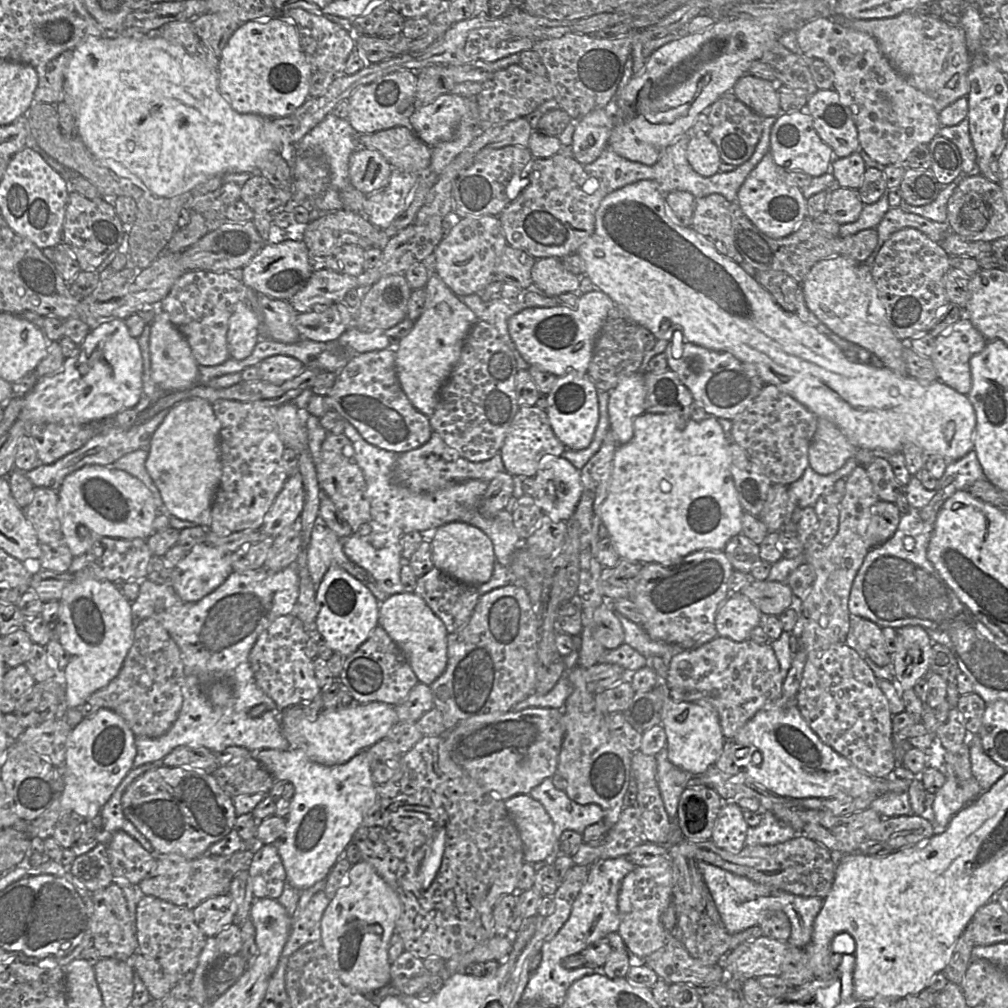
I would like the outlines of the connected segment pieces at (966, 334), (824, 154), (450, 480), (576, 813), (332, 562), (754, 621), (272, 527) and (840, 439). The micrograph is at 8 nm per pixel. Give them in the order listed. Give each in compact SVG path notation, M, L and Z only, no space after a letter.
M964 315L945 334L937 336L934 343L930 358L938 380L968 395L972 386L970 359L985 348L987 339Z
M807 111L792 113L780 113L770 132L770 153L774 162L786 171L801 171L812 178L819 177L827 172L831 172L831 163L835 161L833 150L821 140L817 134L812 117Z
M432 431L430 439L422 446L398 453L394 465L394 483L416 493L432 493L470 479L490 482L502 472L505 472L505 467L499 453L487 461L470 462L447 445L437 432Z
M551 778L532 789L529 795L544 806L553 821L555 852L559 851L560 837L565 830L582 835L588 826L602 822L604 818L604 812L599 805L580 805L574 802L565 791L554 786Z
M322 522L316 523L313 527L306 552L309 575L316 587L331 566L339 566L371 591L379 602L379 607L389 597L380 590L365 569L345 555L341 539Z
M741 593L729 594L717 610L714 625L718 636L743 642L763 621L763 614Z
M301 474L289 476L264 517L260 529L264 539L274 539L298 521L304 502L305 491Z
M818 418L808 449L809 466L818 474L829 475L853 457L857 449L833 422Z

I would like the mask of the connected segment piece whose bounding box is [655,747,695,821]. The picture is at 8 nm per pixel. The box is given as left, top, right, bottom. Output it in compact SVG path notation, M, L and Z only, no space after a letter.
M666 747L656 754L655 758L658 788L671 821L676 819L678 802L682 792L688 787L688 781L695 775L673 765L668 759Z

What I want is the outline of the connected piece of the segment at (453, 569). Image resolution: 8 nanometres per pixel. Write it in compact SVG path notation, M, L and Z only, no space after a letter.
M451 522L437 528L430 543L436 569L461 583L478 586L490 580L495 564L494 548L490 538L479 528L463 522Z

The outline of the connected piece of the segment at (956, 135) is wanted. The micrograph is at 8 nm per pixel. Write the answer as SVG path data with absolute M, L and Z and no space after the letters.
M968 118L954 126L942 126L938 136L951 140L958 147L962 159L963 174L978 173L976 164L977 154L970 136Z

